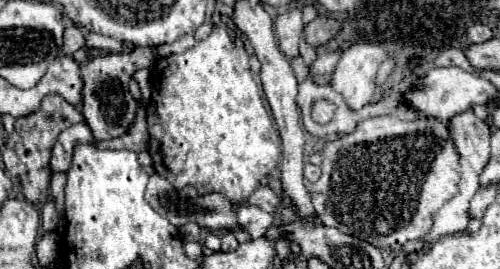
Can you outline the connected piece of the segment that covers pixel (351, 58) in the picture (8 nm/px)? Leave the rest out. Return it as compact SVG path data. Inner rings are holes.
M358 42L342 54L332 74L332 86L346 98L352 110L374 100L376 72L384 60L386 50L380 44L370 42Z

